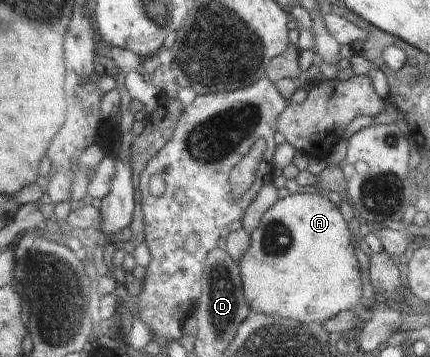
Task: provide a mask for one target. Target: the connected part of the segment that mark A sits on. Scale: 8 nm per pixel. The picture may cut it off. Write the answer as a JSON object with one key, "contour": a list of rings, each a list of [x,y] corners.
{"contour":[[[306,189],[303,192],[295,192],[290,196],[283,199],[278,198],[273,207],[269,207],[259,225],[250,233],[251,243],[249,249],[241,255],[238,264],[240,267],[242,282],[243,282],[243,295],[249,303],[249,309],[257,308],[259,313],[269,313],[269,315],[277,316],[283,319],[293,319],[303,323],[324,323],[328,319],[335,318],[341,311],[349,311],[355,308],[355,303],[361,301],[361,271],[359,271],[359,261],[357,261],[357,255],[355,255],[355,249],[351,245],[351,233],[349,233],[349,227],[347,227],[347,221],[343,219],[343,215],[339,213],[337,209],[338,205],[333,205],[329,199],[321,197],[321,193],[312,189]]]}

